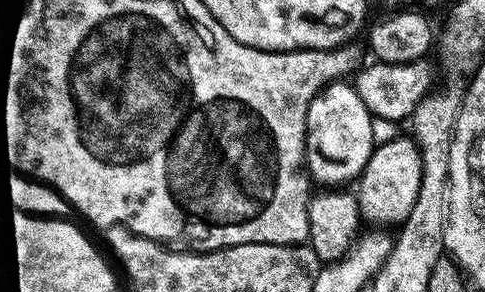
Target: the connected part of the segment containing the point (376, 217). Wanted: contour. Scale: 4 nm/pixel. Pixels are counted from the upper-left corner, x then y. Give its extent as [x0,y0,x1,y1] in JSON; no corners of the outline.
[358,137,422,228]

